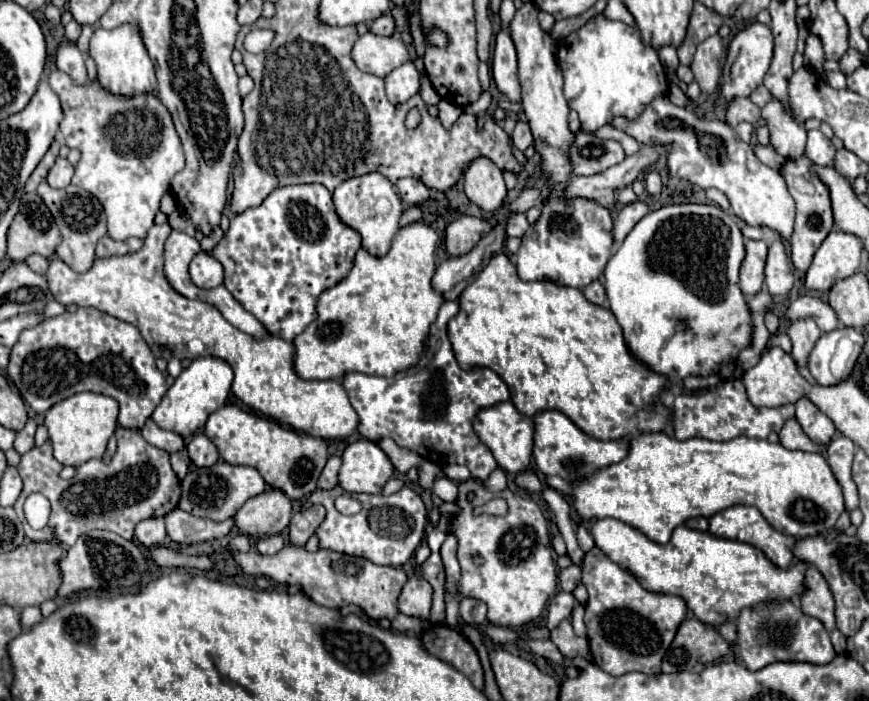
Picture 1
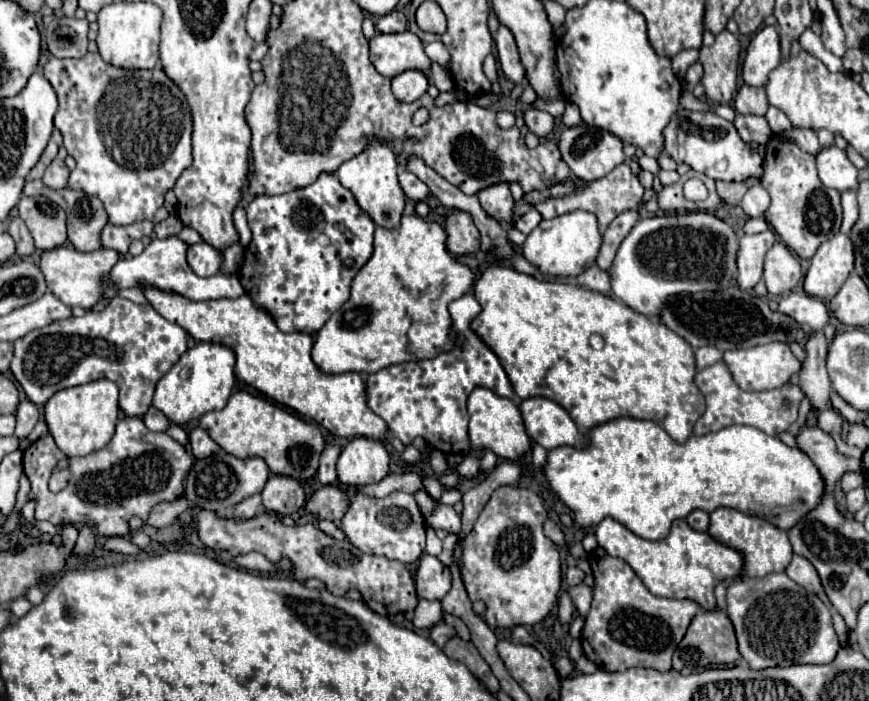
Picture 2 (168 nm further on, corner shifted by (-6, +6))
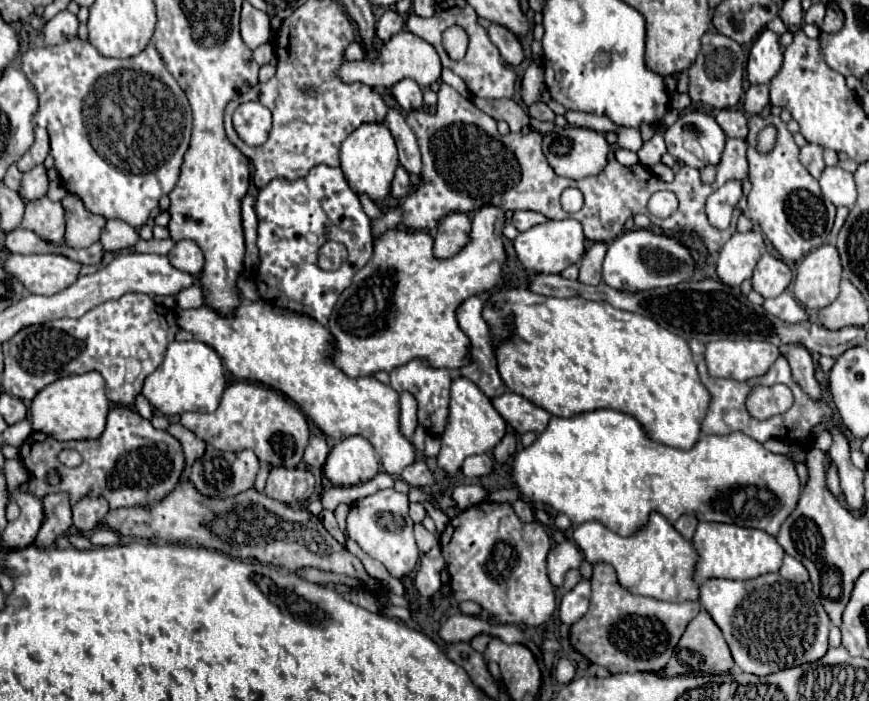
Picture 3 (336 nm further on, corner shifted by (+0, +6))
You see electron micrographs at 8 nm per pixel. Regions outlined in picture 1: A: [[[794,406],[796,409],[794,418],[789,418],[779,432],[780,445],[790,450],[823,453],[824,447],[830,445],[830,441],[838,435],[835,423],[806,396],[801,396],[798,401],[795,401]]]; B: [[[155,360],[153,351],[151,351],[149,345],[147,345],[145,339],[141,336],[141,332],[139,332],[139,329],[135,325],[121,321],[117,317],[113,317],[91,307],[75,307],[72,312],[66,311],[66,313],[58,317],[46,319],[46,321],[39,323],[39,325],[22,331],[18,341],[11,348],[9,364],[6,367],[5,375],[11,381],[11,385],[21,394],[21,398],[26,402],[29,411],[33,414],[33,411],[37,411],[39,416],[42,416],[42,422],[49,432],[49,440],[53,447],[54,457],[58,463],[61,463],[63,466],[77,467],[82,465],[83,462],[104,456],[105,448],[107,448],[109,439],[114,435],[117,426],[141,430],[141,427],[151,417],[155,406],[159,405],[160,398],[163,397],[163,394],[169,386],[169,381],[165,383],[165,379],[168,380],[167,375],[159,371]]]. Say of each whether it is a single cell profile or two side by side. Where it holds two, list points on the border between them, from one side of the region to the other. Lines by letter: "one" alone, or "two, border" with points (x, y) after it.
A: two, border (795, 417), (802, 430), (823, 448)
B: two, border (41, 415), (55, 402), (75, 392), (88, 390), (107, 394), (117, 403), (118, 425)

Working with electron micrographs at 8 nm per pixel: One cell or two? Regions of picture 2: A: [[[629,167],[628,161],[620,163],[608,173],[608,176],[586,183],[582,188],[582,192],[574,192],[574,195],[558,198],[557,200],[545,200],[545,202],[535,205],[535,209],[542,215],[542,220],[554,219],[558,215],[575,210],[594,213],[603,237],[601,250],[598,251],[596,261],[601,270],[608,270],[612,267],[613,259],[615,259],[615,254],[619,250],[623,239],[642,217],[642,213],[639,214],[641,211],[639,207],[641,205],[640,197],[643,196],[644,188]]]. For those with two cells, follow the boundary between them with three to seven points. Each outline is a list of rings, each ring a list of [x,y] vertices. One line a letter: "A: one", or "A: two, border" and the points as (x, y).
A: two, border (638, 209), (630, 208), (623, 210), (606, 227), (604, 232)

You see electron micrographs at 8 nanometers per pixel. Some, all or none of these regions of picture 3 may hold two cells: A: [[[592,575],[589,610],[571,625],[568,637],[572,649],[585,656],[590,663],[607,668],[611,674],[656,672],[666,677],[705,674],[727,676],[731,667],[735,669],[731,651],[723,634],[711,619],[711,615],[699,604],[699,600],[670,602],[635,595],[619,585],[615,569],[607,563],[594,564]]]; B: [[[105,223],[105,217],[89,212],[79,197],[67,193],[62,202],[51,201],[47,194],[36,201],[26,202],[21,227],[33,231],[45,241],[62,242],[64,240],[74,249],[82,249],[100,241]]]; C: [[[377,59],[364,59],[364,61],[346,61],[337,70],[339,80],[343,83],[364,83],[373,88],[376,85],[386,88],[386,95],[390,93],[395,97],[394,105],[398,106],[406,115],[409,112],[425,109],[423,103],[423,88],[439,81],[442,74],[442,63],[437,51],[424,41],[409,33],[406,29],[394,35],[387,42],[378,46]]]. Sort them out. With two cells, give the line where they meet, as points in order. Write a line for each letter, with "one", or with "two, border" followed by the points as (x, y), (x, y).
A: two, border (701, 607), (684, 628), (673, 654), (658, 672)
B: two, border (62, 202), (61, 206), (65, 219), (64, 239)
C: two, border (386, 88), (402, 78), (412, 78), (422, 88)

